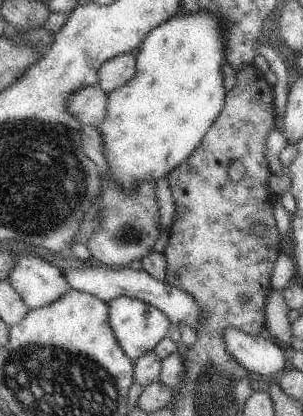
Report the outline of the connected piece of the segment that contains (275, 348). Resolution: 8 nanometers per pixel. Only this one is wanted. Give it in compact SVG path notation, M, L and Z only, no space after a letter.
M227 328L225 342L228 352L248 372L266 377L276 375L285 368L285 351L274 339L264 339L260 334L252 336Z

